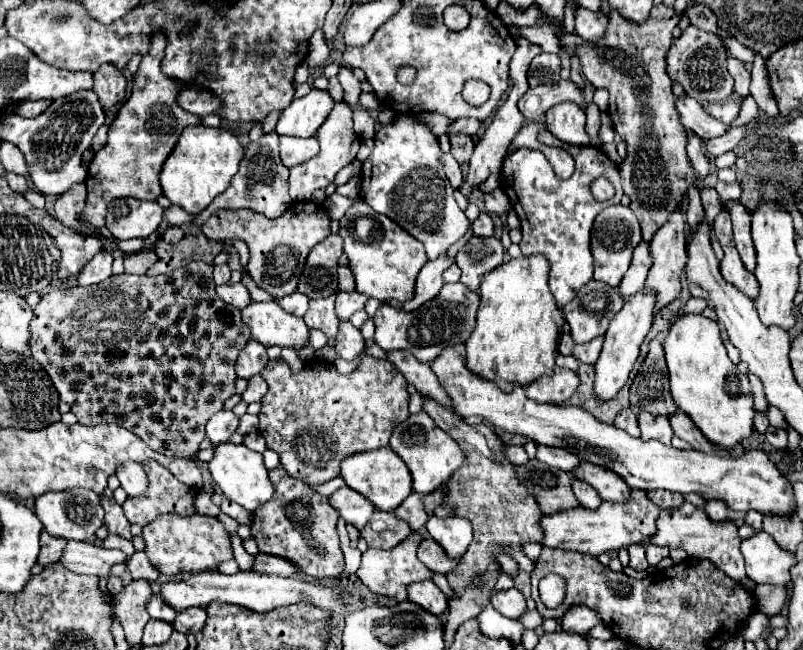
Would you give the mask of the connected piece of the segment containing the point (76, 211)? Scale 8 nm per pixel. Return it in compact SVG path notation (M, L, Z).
M80 182L80 184L74 184L74 188L70 188L68 192L64 192L62 196L58 196L56 200L56 218L78 230L78 232L84 232L84 234L90 234L90 230L78 220L78 216L82 214L82 208L86 204L86 184Z

